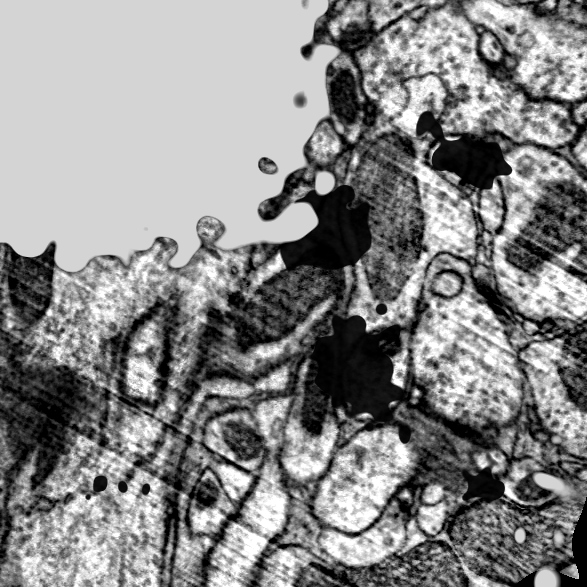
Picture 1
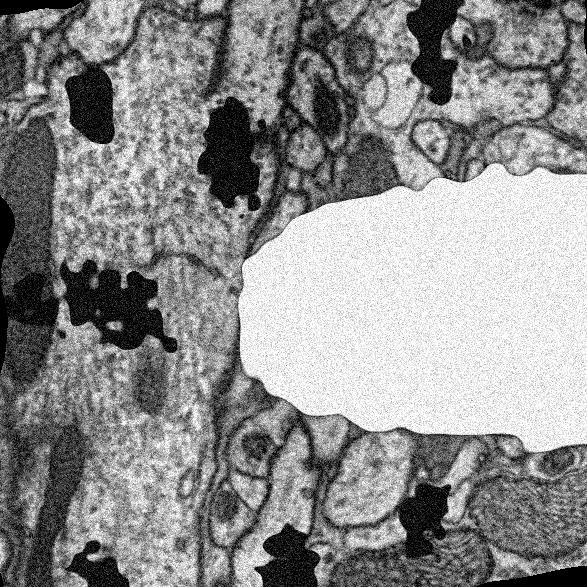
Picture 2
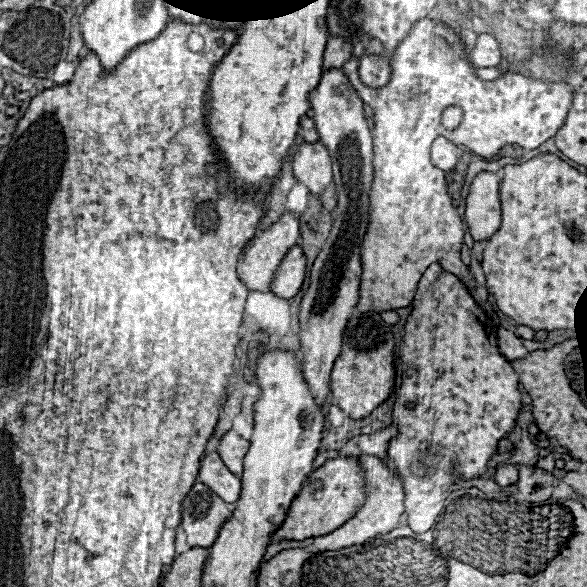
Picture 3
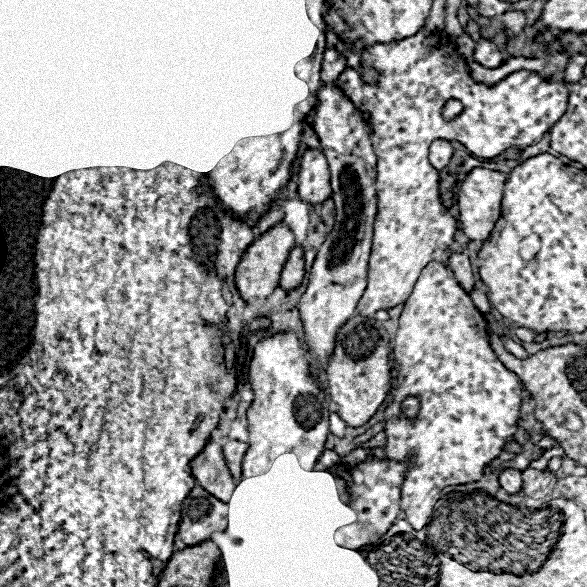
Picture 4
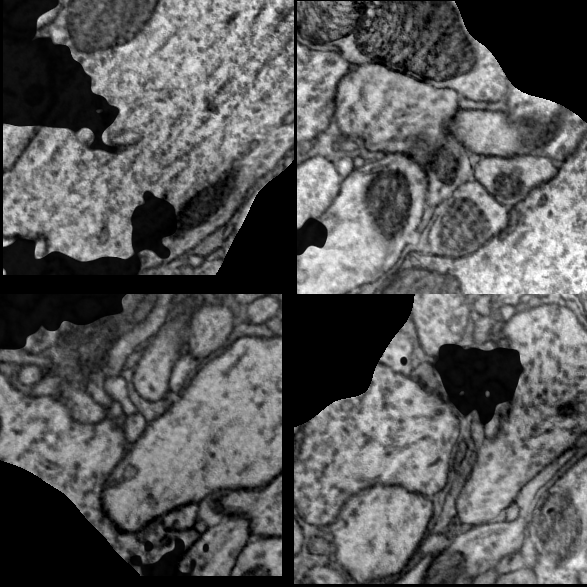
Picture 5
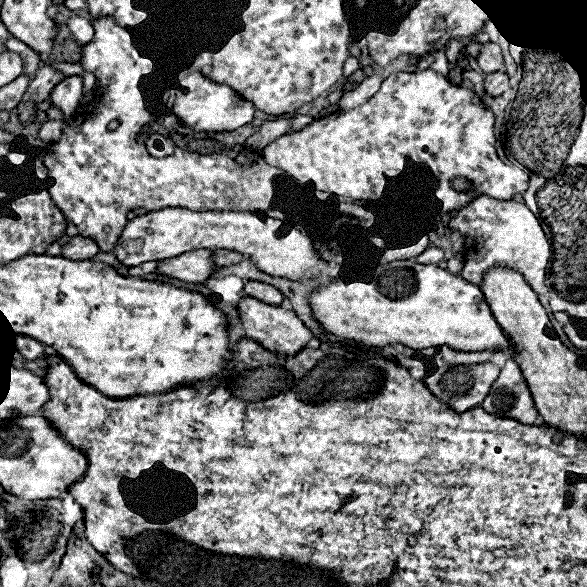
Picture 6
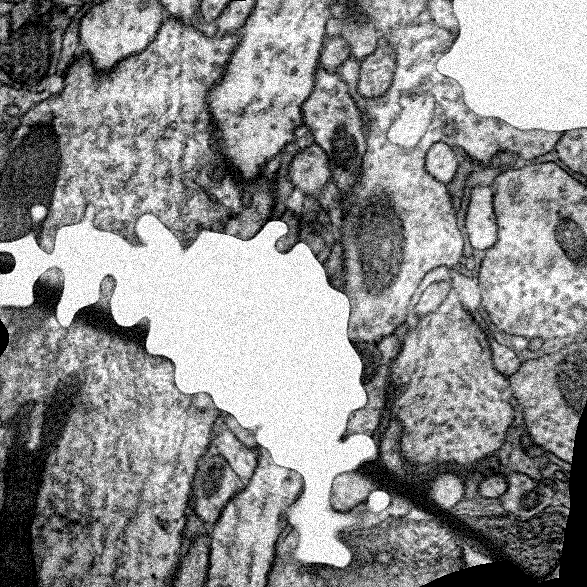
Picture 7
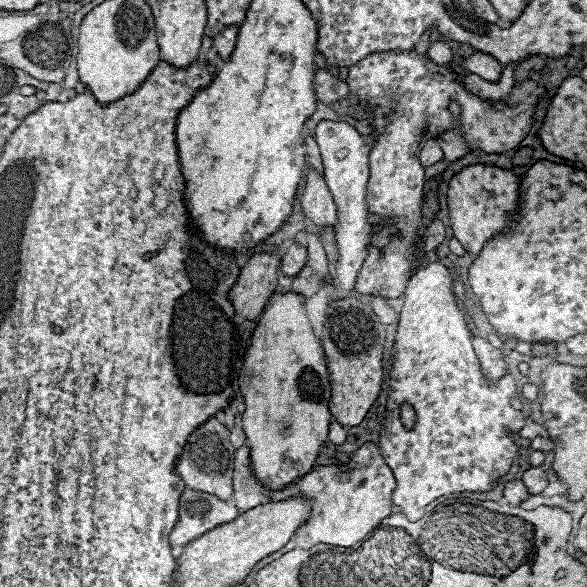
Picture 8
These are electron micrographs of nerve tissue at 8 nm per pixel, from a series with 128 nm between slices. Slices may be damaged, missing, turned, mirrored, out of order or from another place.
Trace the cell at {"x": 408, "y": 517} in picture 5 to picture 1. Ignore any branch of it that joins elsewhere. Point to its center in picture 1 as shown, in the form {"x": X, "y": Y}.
{"x": 491, "y": 212}

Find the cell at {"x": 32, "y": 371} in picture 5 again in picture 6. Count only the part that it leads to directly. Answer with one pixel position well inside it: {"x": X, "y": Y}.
{"x": 50, "y": 132}

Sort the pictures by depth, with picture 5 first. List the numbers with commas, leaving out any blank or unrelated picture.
5, 8, 6, 4, 3, 7, 2, 1

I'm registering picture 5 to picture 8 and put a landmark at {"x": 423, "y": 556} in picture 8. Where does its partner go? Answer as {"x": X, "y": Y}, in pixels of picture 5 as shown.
{"x": 360, "y": 8}

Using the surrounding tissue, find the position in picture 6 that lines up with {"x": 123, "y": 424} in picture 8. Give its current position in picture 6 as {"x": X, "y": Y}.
{"x": 416, "y": 470}

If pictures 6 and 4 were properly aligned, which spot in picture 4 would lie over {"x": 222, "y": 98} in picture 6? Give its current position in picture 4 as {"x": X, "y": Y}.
{"x": 486, "y": 213}

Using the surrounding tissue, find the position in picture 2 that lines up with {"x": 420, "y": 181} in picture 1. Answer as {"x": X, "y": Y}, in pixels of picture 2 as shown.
{"x": 407, "y": 168}

